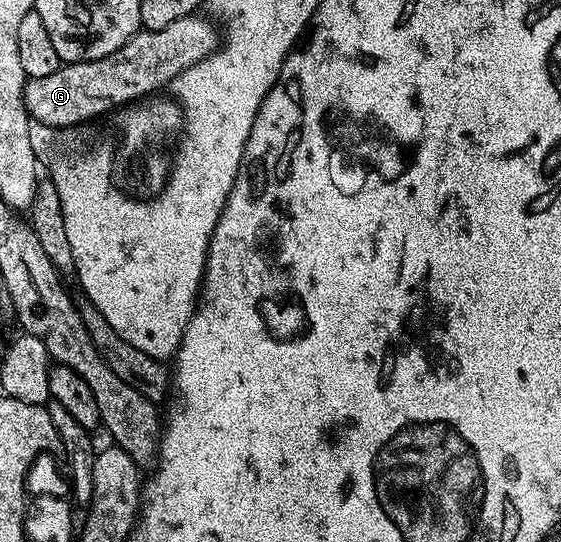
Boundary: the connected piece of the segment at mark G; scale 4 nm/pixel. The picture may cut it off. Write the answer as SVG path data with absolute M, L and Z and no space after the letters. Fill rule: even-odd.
M185 16L180 22L172 22L172 26L164 26L164 30L159 32L139 30L127 44L120 46L120 50L104 58L63 63L56 74L27 79L22 97L31 121L61 130L102 116L113 108L121 109L131 102L153 97L157 88L165 89L180 74L184 74L184 70L199 64L217 50L219 29L213 19L203 16Z

